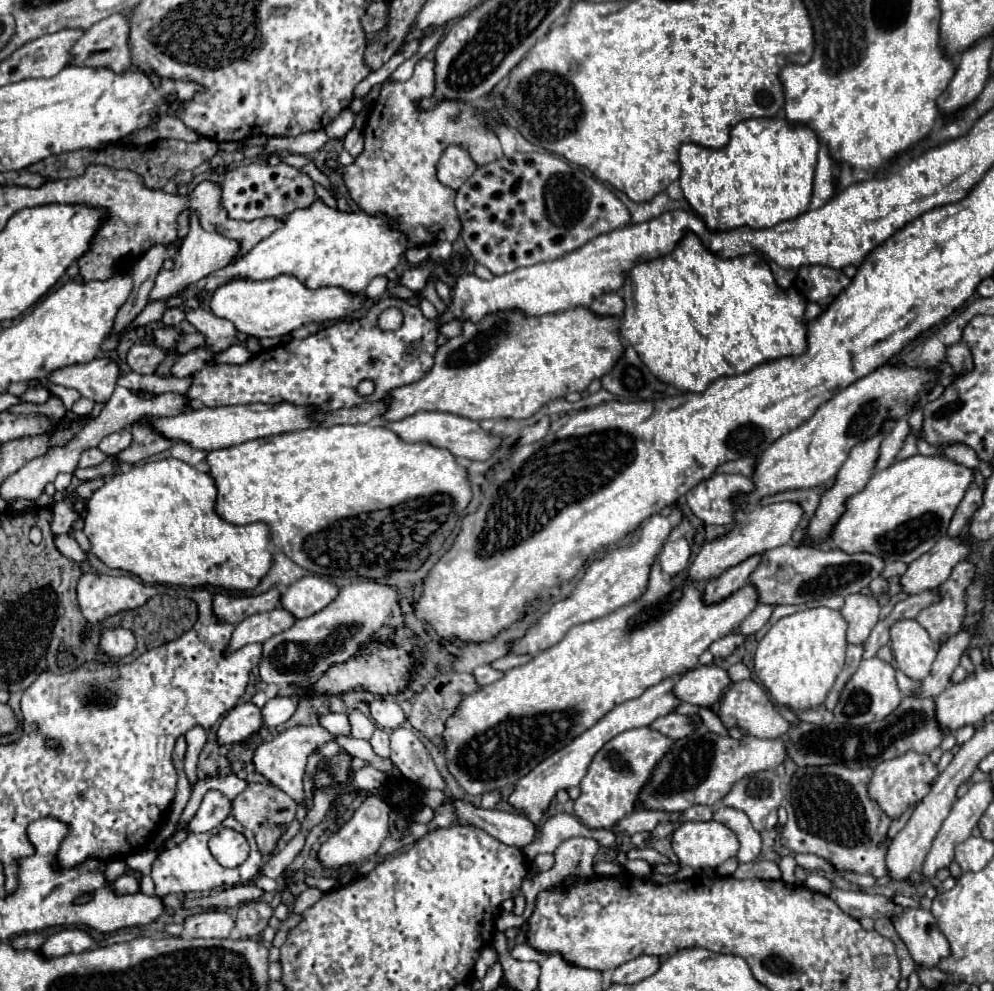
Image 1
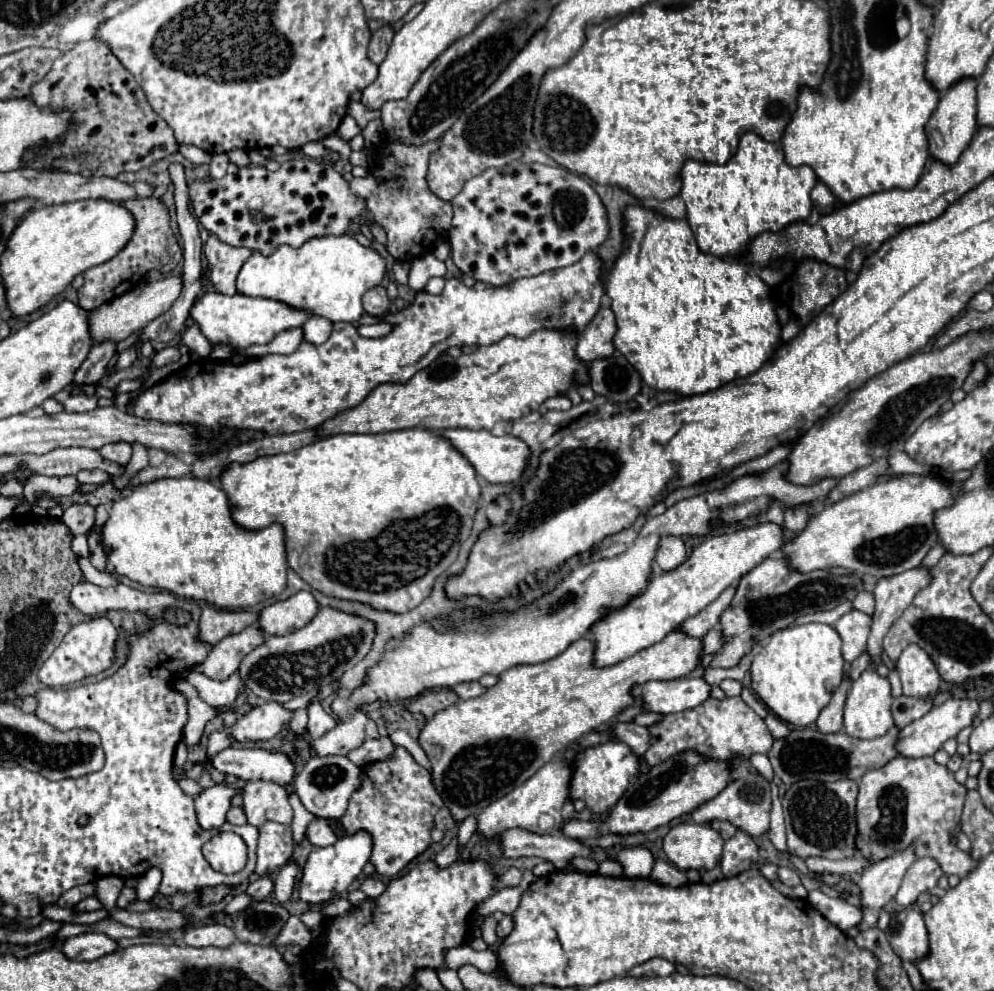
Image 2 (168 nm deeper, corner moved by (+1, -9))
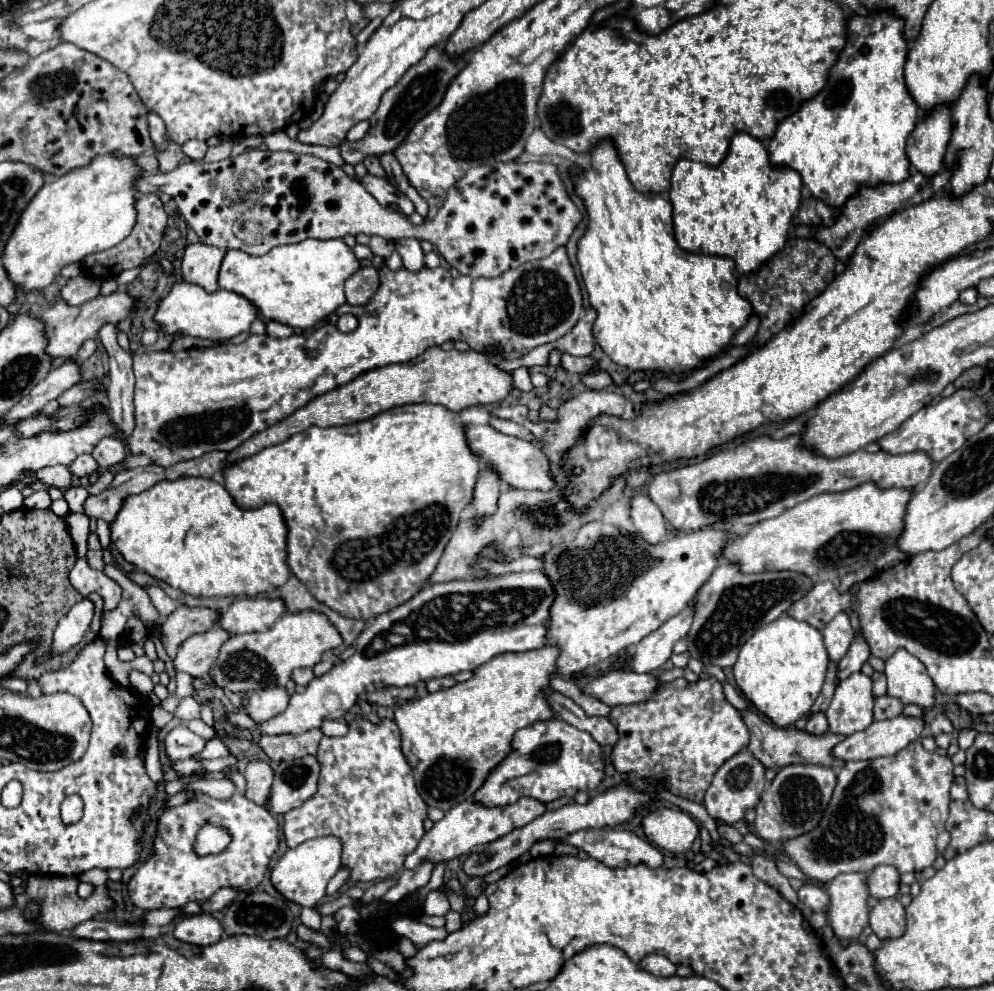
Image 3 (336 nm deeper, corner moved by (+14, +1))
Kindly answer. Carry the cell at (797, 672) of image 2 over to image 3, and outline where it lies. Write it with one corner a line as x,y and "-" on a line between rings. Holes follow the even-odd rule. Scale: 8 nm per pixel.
783,614
775,622
761,626
743,644
733,666
733,674
747,700
751,700
751,704
761,714
771,718
773,724
787,728
811,710
815,698
823,688
827,666
829,656
825,652
821,632
807,622
799,622

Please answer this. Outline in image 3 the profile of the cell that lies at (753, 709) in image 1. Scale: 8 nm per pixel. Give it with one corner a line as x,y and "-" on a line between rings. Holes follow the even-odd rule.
713,676
697,682
687,682
685,678
665,682
657,686
655,694
645,702
629,706
613,706
609,712
609,720
615,724
619,732
619,740
615,742
611,752
611,762
619,772
625,774
633,772
645,780
659,780
663,782
665,790
699,804
703,802
705,790
709,788
717,768
725,760
747,748
749,744
749,730
745,728
739,710
735,710
727,702
721,690
721,682

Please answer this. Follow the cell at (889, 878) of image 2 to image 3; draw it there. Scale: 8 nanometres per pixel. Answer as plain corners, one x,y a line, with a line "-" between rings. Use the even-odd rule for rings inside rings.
841,874
823,886
831,898
829,924
843,946
855,942
869,920
867,908
867,874

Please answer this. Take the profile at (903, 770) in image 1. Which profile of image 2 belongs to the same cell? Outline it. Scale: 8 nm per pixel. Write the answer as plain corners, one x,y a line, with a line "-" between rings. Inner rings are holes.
894,758
884,768
868,770
858,792
858,854
882,860
914,842
916,856
932,856
942,866
944,874
968,876
978,866
970,852
960,850
950,842
958,831
966,798
966,788
954,780
954,774
934,762
934,758

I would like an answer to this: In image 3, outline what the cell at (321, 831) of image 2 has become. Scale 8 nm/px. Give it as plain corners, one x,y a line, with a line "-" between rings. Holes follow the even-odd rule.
355,718
349,722
349,732
345,736
323,738
319,742
317,762
321,766
317,794
311,796
303,806
283,816
283,834
287,846
299,846
315,836
337,836
343,846
341,864
349,868
349,884
359,880
385,880
401,872
407,854
417,848
421,836
425,834
423,820
427,818
427,804
417,794
413,772
409,770
409,764
401,752
397,724
387,718
383,718
379,724
373,724
365,718

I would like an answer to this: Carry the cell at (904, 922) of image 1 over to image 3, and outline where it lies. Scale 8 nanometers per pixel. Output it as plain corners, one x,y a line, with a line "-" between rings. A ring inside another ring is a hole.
897,898
879,900
869,912
869,926
881,938
897,938
905,930
905,908

